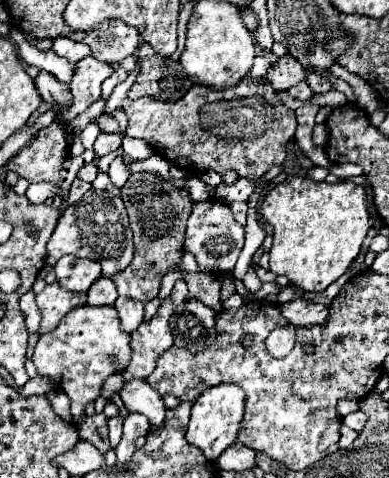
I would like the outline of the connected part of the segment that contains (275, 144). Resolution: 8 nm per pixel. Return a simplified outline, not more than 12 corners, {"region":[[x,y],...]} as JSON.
{"region":[[269,83],[123,101],[127,135],[195,175],[281,165],[295,111]]}

